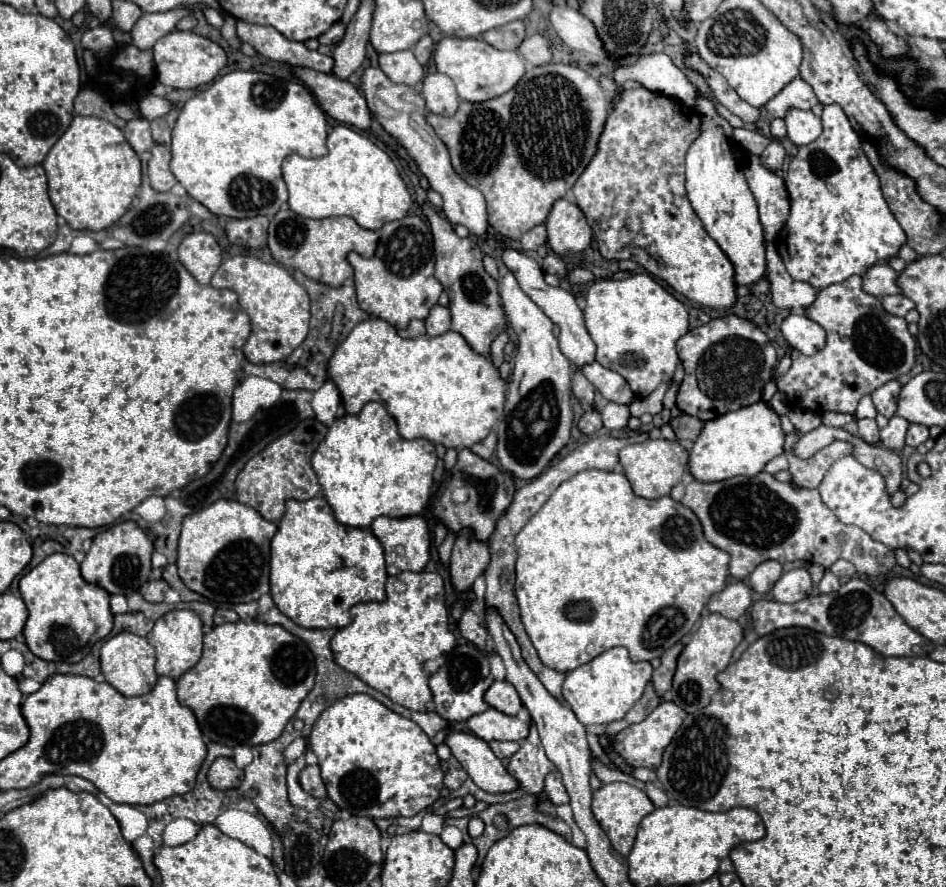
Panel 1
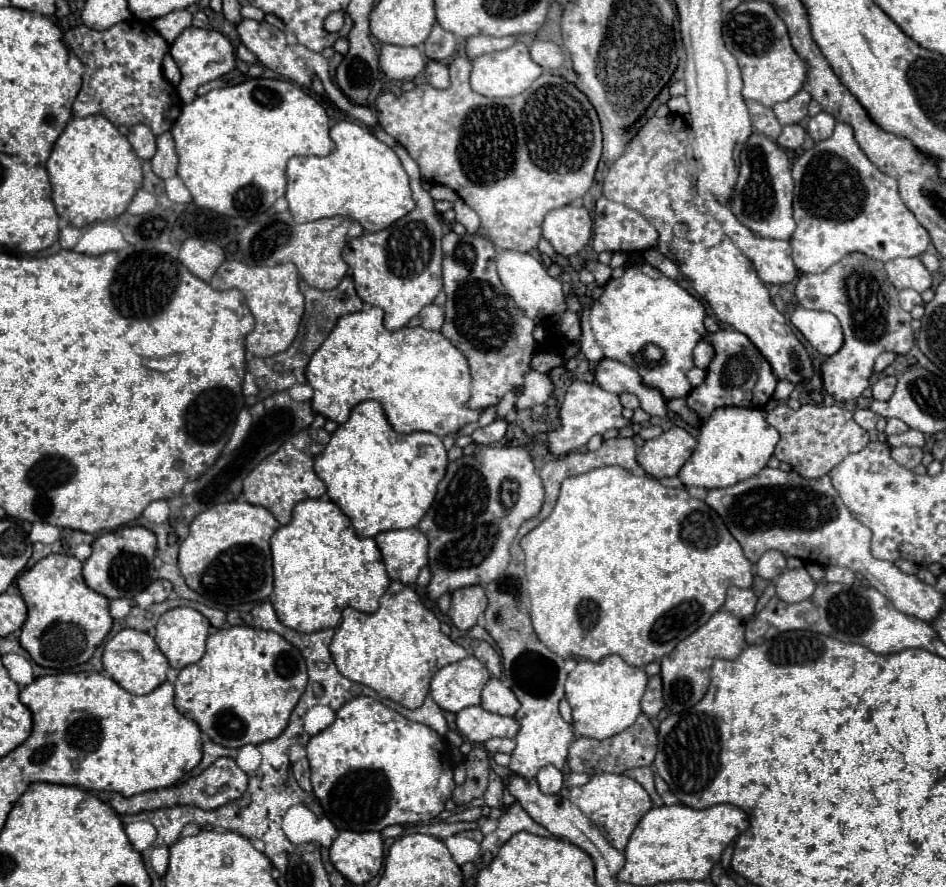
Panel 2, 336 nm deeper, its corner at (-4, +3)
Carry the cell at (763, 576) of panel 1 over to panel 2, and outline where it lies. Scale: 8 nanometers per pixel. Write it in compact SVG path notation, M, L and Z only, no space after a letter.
M767 550L755 566L757 566L757 574L761 578L773 580L775 576L779 576L785 570L785 556L779 550Z

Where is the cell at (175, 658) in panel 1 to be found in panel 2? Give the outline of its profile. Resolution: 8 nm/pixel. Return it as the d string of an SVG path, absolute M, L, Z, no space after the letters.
M187 606L167 610L155 626L155 642L177 670L195 664L205 654L205 640L209 636L209 620Z

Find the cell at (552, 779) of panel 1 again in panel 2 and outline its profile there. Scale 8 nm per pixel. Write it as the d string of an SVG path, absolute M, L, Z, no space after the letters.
M545 766L537 772L537 784L543 794L559 794L563 788L563 774L555 766Z

